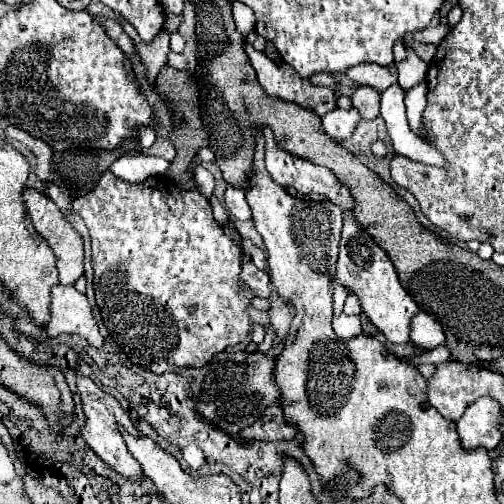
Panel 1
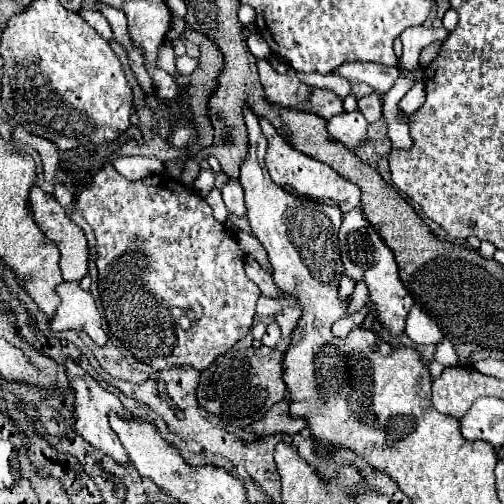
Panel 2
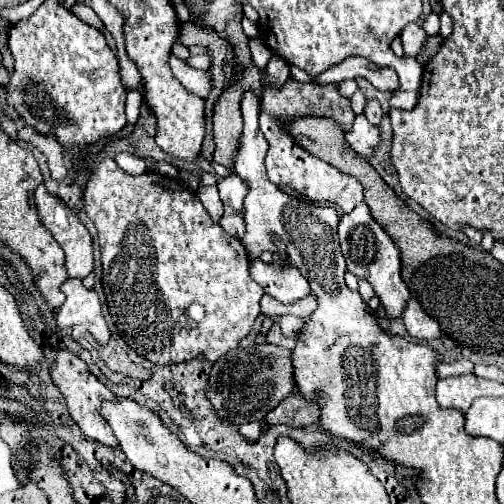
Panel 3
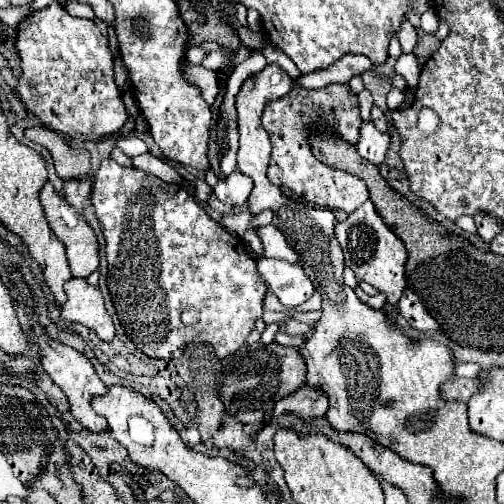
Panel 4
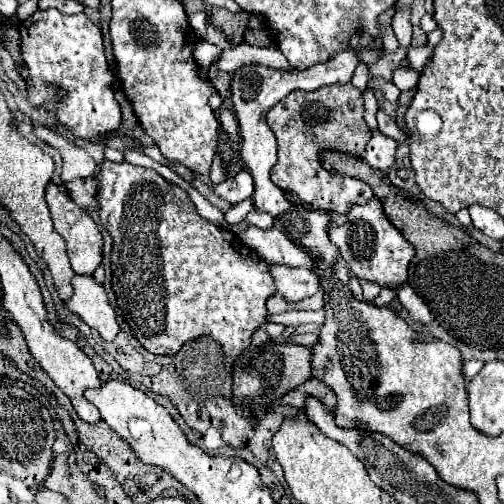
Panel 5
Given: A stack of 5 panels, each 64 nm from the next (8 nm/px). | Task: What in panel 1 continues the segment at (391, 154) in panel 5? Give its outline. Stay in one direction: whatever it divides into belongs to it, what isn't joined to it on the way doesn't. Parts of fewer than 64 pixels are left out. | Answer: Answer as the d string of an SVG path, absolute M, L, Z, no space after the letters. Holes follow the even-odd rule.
M338 108L334 112L328 112L328 116L322 116L322 126L330 138L334 138L336 142L344 142L344 140L352 138L360 120L362 120L362 116L356 108L350 108L350 110Z

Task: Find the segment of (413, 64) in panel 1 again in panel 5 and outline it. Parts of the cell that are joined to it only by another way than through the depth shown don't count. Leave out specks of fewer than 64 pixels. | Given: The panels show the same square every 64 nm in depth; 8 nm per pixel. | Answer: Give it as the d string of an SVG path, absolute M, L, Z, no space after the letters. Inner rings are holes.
M408 6L396 8L394 20L392 20L392 28L394 28L394 34L396 34L398 42L400 42L402 46L410 46L412 24L410 24L410 8L408 8Z

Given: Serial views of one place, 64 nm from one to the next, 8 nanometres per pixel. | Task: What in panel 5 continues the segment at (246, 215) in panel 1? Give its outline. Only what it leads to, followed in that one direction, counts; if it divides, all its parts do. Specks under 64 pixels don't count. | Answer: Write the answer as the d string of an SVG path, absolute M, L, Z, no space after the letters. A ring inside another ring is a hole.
M242 170L242 172L230 176L228 180L224 180L222 184L216 184L214 192L220 198L224 198L226 202L238 204L238 202L242 202L242 200L252 196L252 192L254 192L254 180L252 180L250 172Z

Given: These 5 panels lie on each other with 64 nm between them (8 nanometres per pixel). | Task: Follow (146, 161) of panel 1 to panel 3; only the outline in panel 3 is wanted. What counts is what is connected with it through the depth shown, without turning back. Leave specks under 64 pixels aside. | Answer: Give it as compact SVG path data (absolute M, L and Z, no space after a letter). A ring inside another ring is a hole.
M118 152L114 160L128 174L144 174L148 170L148 164L144 160L140 160L138 156L128 154L128 152Z

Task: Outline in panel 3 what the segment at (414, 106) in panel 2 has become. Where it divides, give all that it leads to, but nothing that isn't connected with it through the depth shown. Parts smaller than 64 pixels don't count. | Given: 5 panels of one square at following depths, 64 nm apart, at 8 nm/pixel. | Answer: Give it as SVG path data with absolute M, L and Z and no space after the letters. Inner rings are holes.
M396 90L390 98L390 108L402 108L402 110L412 110L418 102L418 92L400 92Z

